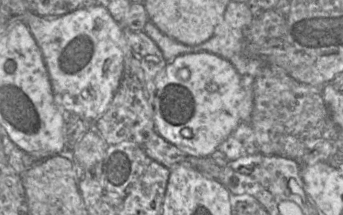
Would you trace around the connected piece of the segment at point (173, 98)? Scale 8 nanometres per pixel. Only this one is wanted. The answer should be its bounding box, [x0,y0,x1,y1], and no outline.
[155,52,243,157]

